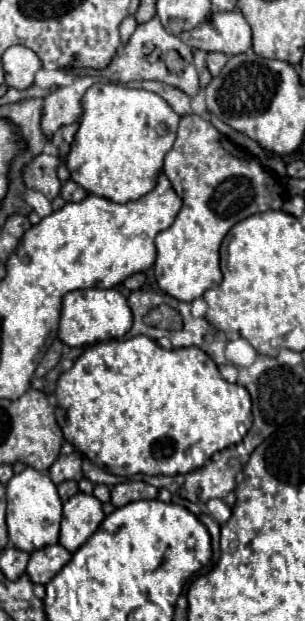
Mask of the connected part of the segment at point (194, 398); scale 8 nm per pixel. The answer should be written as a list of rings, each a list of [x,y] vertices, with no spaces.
[[[134,336],[128,340],[110,340],[110,342],[100,342],[94,346],[88,346],[82,356],[74,362],[70,372],[64,372],[58,378],[56,390],[55,416],[59,426],[62,426],[64,438],[74,444],[90,462],[96,462],[96,466],[106,468],[106,470],[118,470],[112,472],[116,476],[134,476],[134,474],[150,474],[150,476],[158,476],[158,474],[166,474],[166,476],[178,476],[178,474],[188,474],[196,468],[200,468],[206,460],[210,460],[210,456],[218,450],[228,448],[230,444],[238,444],[242,440],[240,434],[240,424],[246,422],[248,418],[248,430],[252,424],[252,402],[250,402],[250,394],[246,388],[242,388],[240,384],[230,384],[226,382],[220,372],[218,366],[214,364],[214,360],[202,352],[196,346],[190,348],[176,348],[176,350],[164,350],[160,348],[152,338],[148,336]]]

